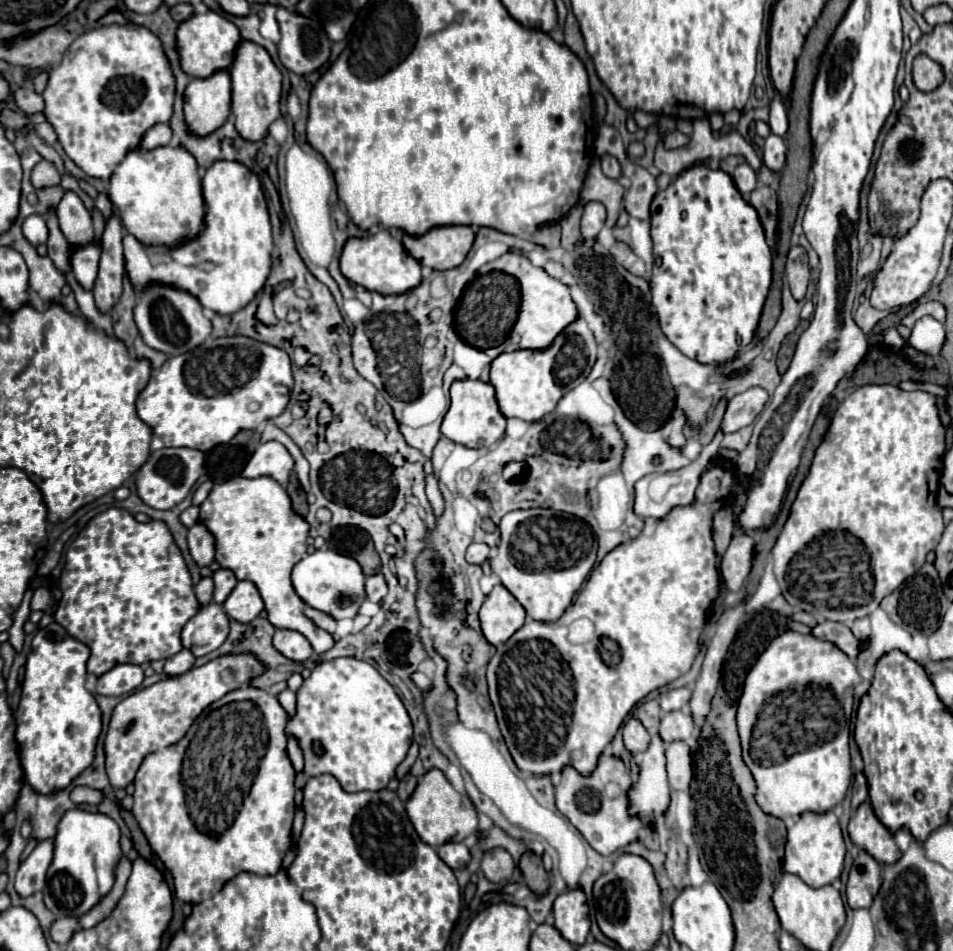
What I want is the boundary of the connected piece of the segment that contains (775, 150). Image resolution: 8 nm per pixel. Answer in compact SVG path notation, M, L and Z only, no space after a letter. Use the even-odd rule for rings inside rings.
M769 135L763 145L763 165L781 171L787 163L787 141L779 135Z

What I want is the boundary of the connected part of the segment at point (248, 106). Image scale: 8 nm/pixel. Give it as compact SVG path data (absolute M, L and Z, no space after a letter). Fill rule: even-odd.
M243 39L237 45L235 61L229 67L229 75L233 83L231 111L235 115L235 129L241 137L249 141L259 141L267 135L267 127L271 125L271 121L281 115L281 73L261 45Z

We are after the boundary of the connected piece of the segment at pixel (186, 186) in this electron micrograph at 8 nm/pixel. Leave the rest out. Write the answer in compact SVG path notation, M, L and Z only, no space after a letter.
M167 145L151 151L137 147L129 151L113 171L107 187L107 195L125 231L137 237L137 241L141 241L143 245L177 245L177 241L185 241L185 237L193 237L193 233L201 229L201 217L205 213L205 205L201 197L201 181L197 175L195 157L183 147Z

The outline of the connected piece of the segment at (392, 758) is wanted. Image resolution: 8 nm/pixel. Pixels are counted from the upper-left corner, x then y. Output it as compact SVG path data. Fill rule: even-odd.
M341 657L319 663L313 673L303 681L297 691L295 715L287 719L285 733L299 741L305 757L305 777L317 777L323 773L333 775L345 791L381 791L395 777L397 765L405 759L407 749L413 741L413 727L409 715L393 691L393 687L365 661L353 657ZM313 741L325 745L325 755L317 757L311 751Z

